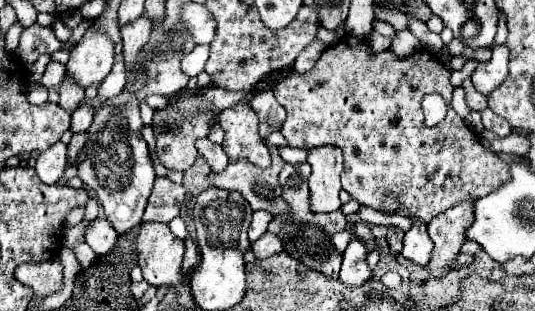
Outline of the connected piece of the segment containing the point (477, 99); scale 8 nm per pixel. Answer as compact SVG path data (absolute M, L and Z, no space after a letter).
M466 79L466 81L462 83L462 87L464 87L464 91L466 91L466 101L468 101L470 109L474 109L474 111L482 111L482 109L488 107L488 105L486 105L486 95L478 93L478 91L474 89L474 85L472 85L470 79Z

